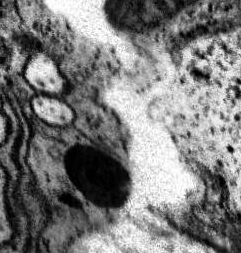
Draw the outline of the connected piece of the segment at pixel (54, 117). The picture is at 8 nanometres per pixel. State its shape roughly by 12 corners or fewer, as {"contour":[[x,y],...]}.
{"contour":[[36,93],[32,109],[54,127],[74,121],[72,107],[62,97]]}

